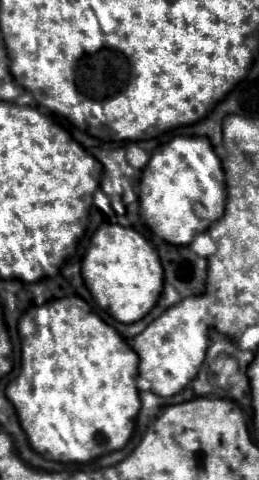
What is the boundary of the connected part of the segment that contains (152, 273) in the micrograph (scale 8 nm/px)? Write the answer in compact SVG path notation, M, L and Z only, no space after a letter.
M104 223L97 228L83 258L81 274L95 302L123 324L141 320L163 290L163 268L155 247L137 230L119 224Z

